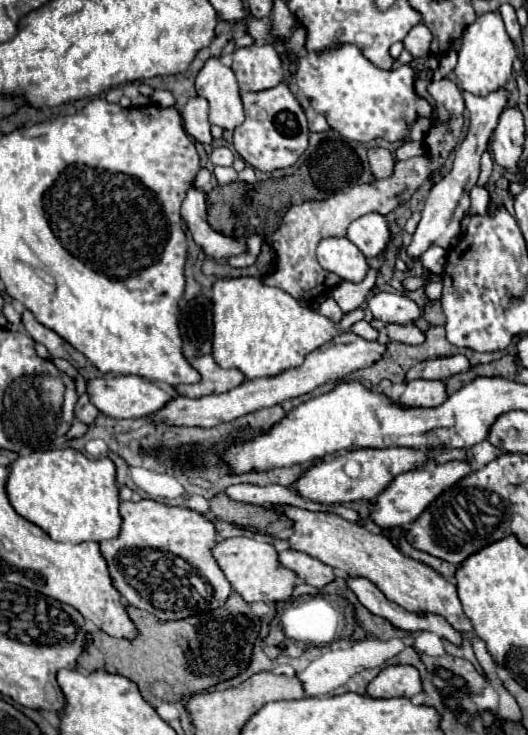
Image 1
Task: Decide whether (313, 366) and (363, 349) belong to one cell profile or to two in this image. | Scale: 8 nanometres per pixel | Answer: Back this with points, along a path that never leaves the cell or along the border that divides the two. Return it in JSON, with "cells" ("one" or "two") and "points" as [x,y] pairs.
{"cells":"one","points":[[337,356]]}

